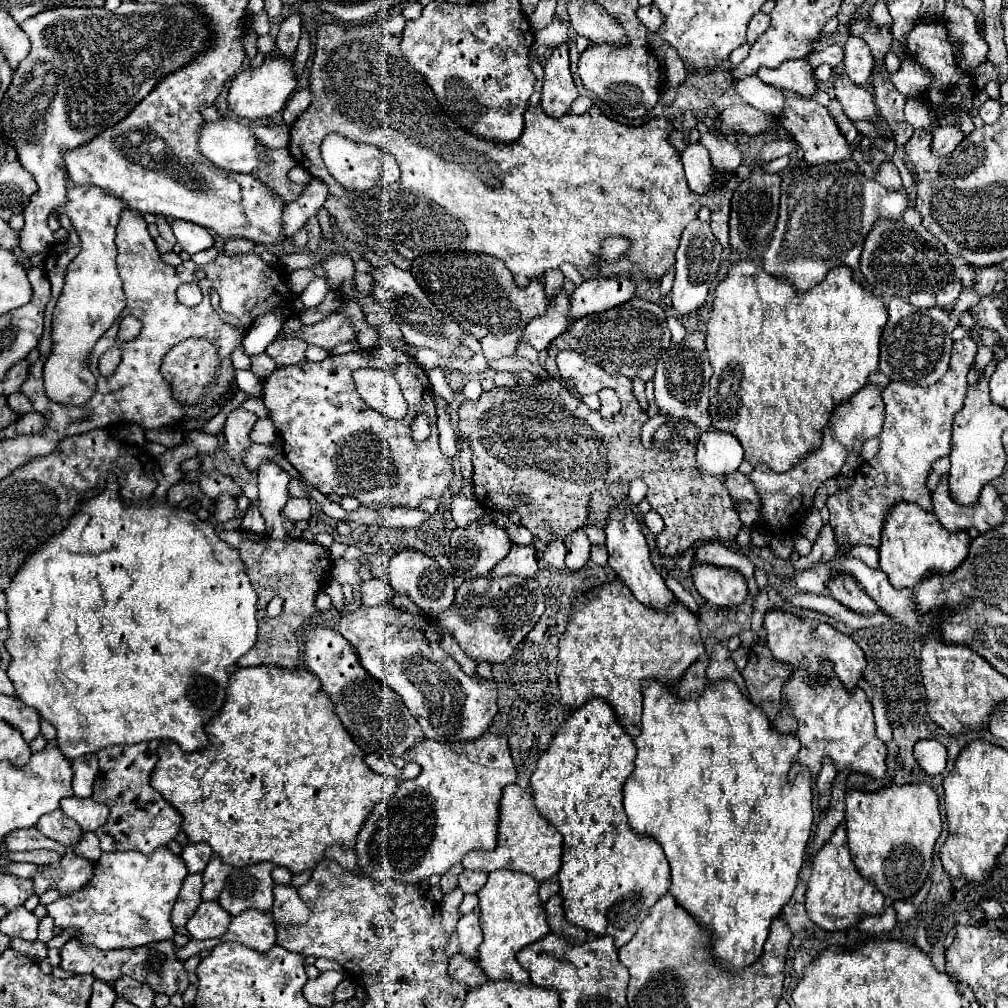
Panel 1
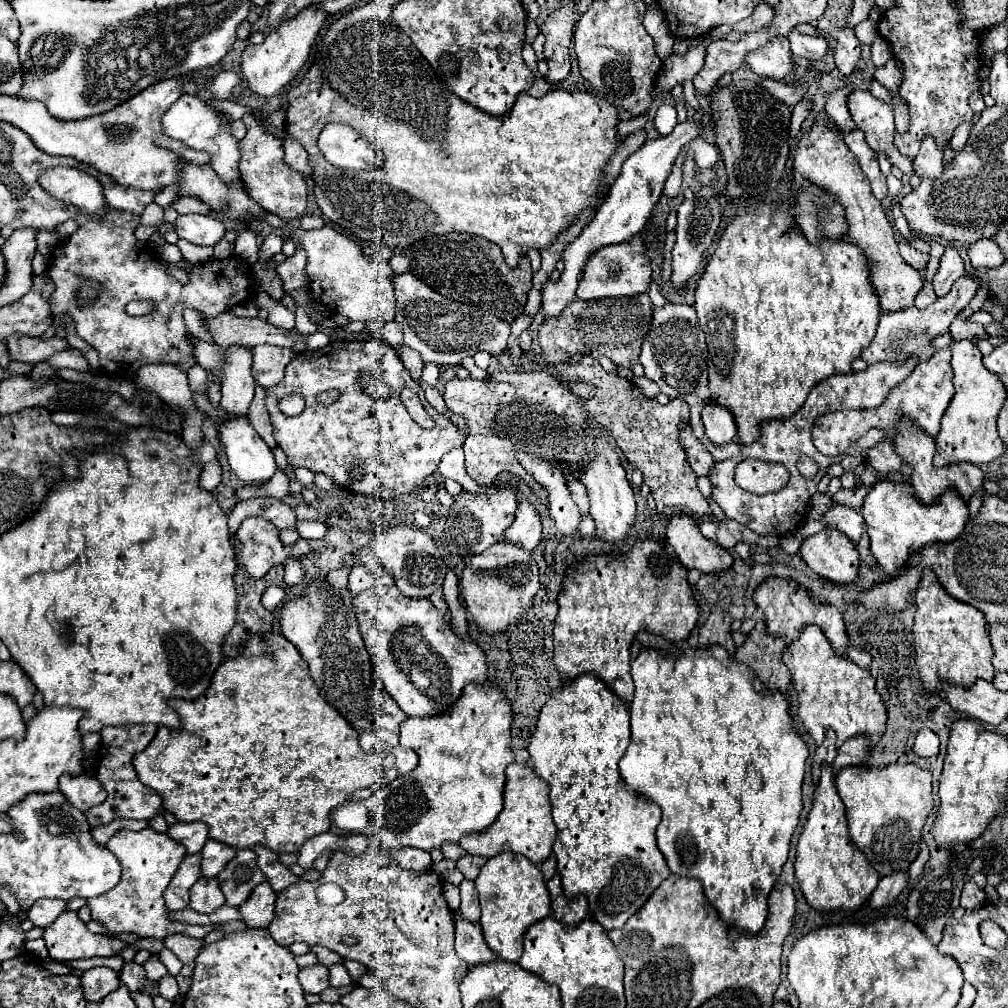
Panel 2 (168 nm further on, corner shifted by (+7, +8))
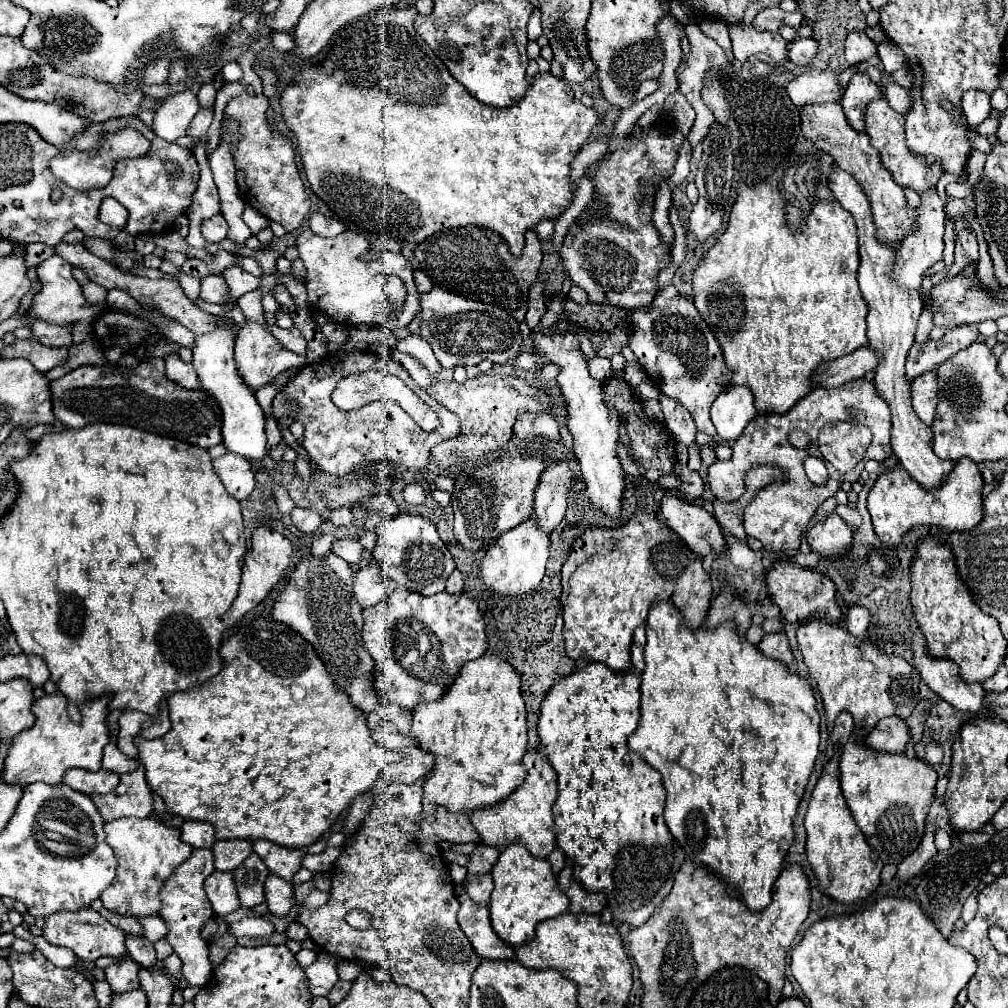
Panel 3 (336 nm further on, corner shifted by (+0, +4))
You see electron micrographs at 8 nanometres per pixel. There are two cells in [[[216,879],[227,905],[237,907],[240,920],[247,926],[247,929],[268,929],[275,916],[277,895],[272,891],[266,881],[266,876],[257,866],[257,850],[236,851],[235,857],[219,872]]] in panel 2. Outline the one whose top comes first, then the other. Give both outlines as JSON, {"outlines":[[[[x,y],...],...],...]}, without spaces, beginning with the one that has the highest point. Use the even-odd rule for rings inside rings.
{"outlines":[[[[257,850],[236,851],[235,857],[219,872],[216,879],[227,905],[238,907],[246,902],[251,891],[266,881],[266,876],[257,866]]],[[[267,881],[259,884],[246,902],[237,907],[241,922],[247,929],[268,929],[275,916],[277,895]]]]}

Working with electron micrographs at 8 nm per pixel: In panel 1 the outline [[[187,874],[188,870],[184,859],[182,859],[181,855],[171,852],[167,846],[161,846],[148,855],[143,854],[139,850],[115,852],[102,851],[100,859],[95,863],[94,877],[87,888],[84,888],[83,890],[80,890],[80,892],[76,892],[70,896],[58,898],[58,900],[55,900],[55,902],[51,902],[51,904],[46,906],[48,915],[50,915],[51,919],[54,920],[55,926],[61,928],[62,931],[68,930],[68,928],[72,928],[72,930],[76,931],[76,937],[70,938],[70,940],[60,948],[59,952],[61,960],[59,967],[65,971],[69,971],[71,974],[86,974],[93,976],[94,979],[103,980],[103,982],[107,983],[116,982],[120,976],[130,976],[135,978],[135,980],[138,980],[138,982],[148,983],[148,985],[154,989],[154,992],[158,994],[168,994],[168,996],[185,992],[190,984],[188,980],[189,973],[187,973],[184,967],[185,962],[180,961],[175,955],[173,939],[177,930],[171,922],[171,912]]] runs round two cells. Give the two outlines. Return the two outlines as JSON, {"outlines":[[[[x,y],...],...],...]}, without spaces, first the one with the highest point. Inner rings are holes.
{"outlines":[[[[167,846],[155,849],[151,854],[139,850],[103,852],[95,863],[94,877],[90,885],[80,892],[64,896],[46,906],[55,926],[76,931],[82,945],[94,945],[100,950],[134,949],[153,942],[173,941],[177,932],[171,922],[171,912],[177,900],[188,870],[181,855],[174,854]]],[[[72,937],[60,948],[60,968],[71,974],[86,974],[103,982],[114,983],[120,976],[130,976],[138,982],[148,983],[158,994],[183,993],[190,982],[184,961],[180,961],[175,955],[173,941],[153,942],[147,946],[134,949],[118,949],[112,951],[100,950],[94,945],[82,945],[78,937]]]]}

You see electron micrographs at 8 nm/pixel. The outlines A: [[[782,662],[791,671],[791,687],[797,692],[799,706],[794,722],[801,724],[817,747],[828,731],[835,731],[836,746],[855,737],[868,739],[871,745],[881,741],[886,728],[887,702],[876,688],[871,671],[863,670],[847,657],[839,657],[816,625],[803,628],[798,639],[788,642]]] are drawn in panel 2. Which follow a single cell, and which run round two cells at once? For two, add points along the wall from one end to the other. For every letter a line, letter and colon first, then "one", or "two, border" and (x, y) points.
A: one

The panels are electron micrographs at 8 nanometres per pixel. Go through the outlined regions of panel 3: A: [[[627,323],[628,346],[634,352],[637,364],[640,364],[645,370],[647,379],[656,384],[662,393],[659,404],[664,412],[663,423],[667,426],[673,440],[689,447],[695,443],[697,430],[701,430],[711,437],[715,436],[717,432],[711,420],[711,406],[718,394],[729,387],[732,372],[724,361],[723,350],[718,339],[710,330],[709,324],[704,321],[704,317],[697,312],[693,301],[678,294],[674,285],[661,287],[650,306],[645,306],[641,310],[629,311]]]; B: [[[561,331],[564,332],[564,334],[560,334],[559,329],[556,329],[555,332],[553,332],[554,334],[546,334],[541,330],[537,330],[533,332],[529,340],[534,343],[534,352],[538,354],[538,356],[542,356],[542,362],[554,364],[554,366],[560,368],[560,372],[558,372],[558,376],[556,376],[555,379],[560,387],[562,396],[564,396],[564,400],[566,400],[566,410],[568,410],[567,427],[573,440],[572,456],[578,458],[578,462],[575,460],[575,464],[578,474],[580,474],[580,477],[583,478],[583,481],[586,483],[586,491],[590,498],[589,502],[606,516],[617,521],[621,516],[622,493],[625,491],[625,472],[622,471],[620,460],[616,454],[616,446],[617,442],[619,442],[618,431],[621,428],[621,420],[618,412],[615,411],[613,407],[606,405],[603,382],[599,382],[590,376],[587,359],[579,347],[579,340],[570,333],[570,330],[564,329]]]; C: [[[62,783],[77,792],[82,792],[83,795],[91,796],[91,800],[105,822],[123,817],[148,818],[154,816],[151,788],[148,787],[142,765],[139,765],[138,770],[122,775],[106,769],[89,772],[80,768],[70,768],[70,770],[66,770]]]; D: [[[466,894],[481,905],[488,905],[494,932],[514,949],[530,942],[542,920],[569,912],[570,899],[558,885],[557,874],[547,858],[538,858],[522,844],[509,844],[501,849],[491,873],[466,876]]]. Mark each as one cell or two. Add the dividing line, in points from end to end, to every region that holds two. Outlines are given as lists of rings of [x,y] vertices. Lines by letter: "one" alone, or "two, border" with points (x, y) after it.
A: two, border (662, 394), (675, 399), (691, 415), (693, 424), (697, 429)
B: one
C: two, border (120, 775), (119, 781), (111, 791), (95, 793), (92, 797)
D: two, border (491, 872), (493, 888), (489, 896), (488, 905)

